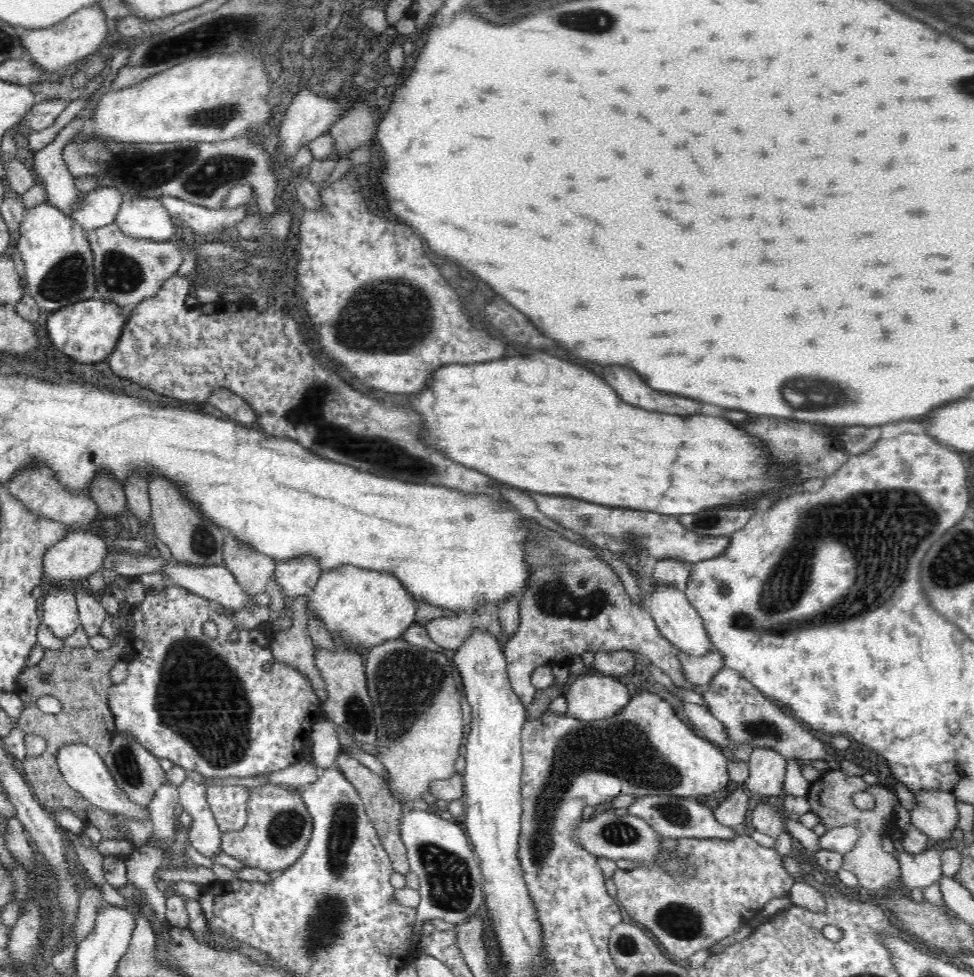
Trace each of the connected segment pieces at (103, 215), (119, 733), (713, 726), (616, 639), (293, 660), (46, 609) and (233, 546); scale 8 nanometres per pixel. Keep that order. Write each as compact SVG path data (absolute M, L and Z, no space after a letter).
M99 187L88 192L84 208L72 214L71 217L87 231L114 223L120 204L125 201L124 195L118 189Z
M117 730L112 742L109 744L109 751L103 757L107 764L108 771L115 777L116 785L127 794L135 804L150 805L156 792L163 786L166 779L166 771L160 767L158 757L154 756L147 748L140 744L139 740L129 730Z
M682 702L682 705L684 713L688 720L691 720L691 726L696 733L700 732L701 737L707 738L718 746L723 746L725 750L728 749L733 752L736 749L737 746L730 741L724 724L716 719L706 706L689 702Z
M528 522L528 528L534 534L534 538L526 542L530 580L520 599L517 630L504 643L508 678L512 690L524 705L534 699L536 688L531 683L531 676L537 665L569 661L586 650L596 654L626 649L646 654L646 660L666 673L675 686L692 690L700 696L706 692L707 685L700 687L688 681L679 657L672 654L672 643L660 634L648 611L632 602L618 574L596 550L566 540L536 522Z
M308 595L297 596L292 604L292 626L276 633L271 641L271 649L277 661L293 665L311 680L312 688L320 700L327 698L327 690L320 671L313 658L314 642L308 633L308 615L306 615Z
M50 588L44 596L41 620L58 638L74 634L81 624L75 594L66 588Z
M227 532L224 537L223 561L240 587L252 595L265 592L278 563L233 532Z

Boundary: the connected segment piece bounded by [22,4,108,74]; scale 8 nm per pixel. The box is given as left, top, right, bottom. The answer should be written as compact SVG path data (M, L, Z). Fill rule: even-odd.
M100 4L88 5L68 16L66 20L54 24L52 28L40 28L40 30L26 30L24 48L30 55L32 63L42 67L48 74L56 74L60 70L78 65L86 56L92 54L102 44L108 34L107 16L104 15Z

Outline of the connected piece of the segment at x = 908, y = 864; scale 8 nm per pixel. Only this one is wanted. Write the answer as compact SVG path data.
M934 846L922 854L900 853L900 876L908 891L922 891L942 877L941 853L944 846Z

